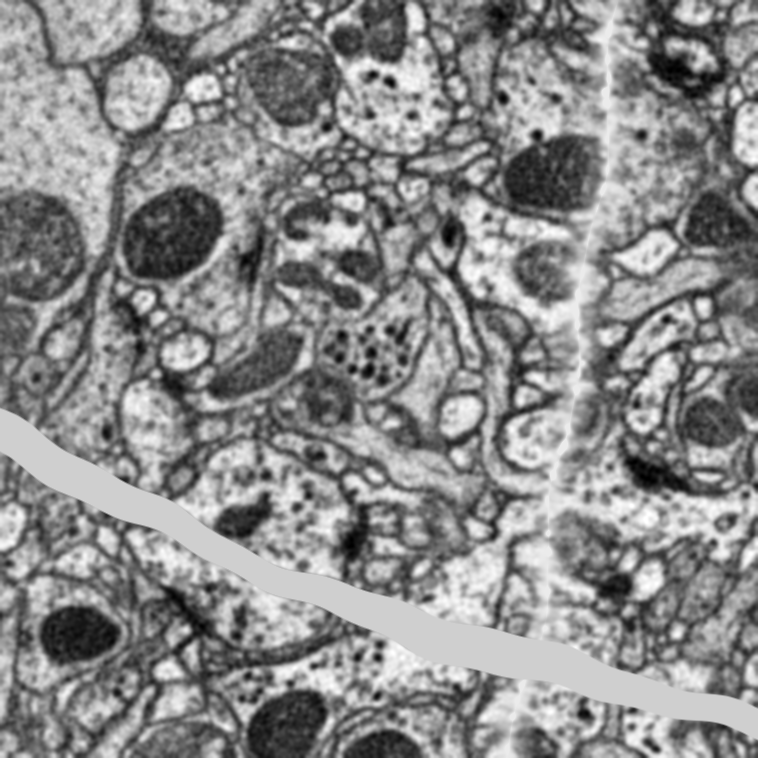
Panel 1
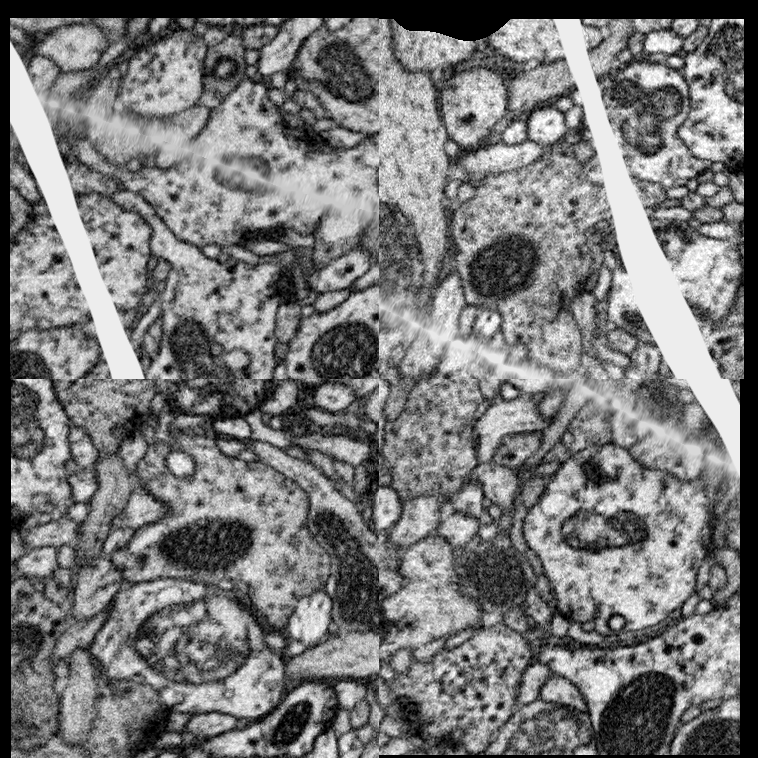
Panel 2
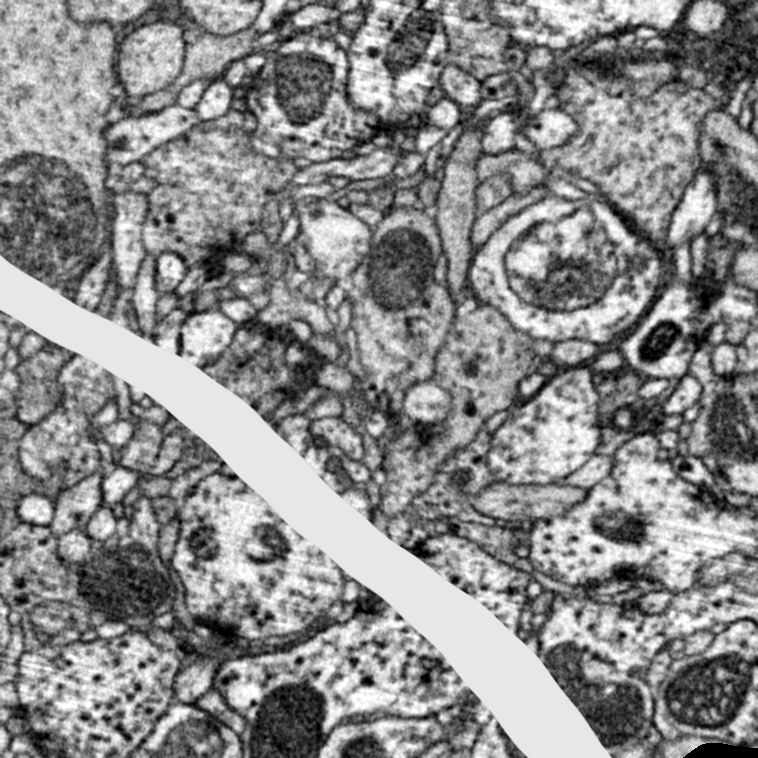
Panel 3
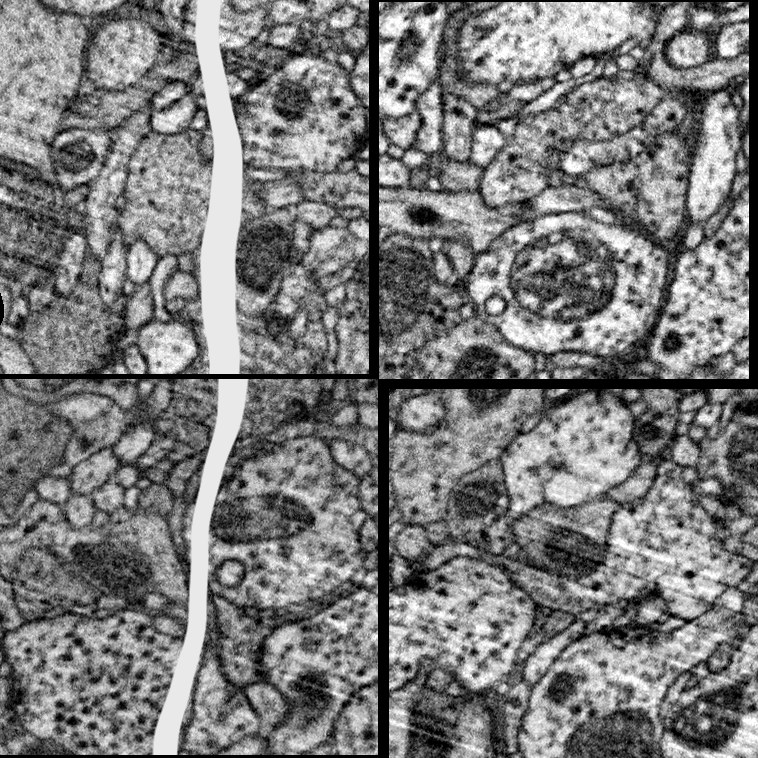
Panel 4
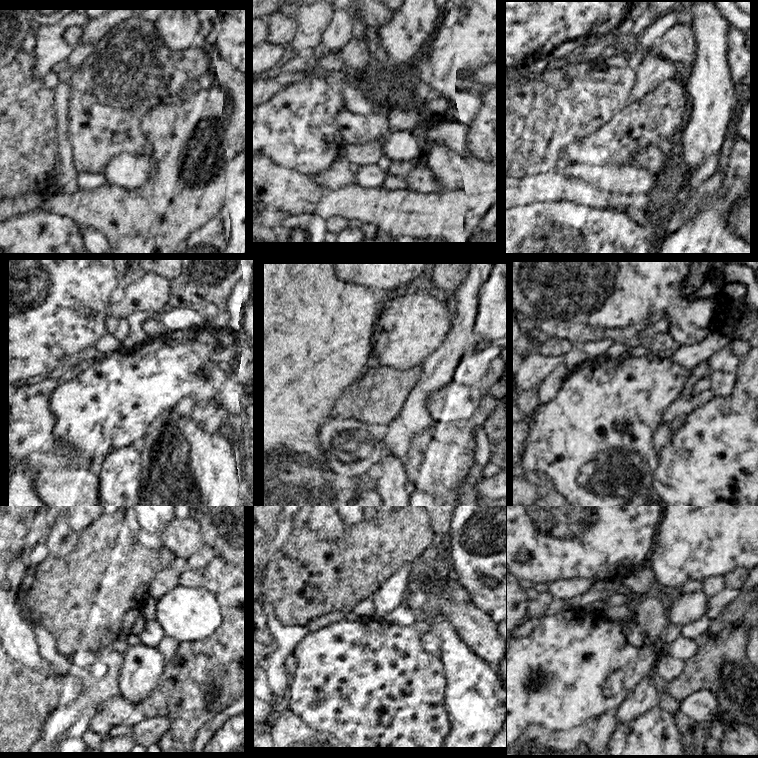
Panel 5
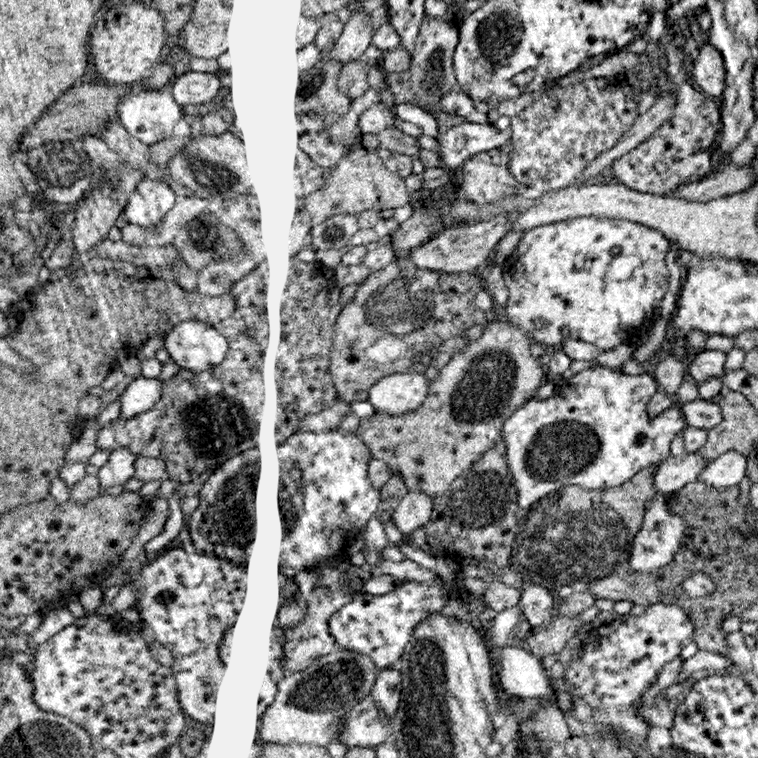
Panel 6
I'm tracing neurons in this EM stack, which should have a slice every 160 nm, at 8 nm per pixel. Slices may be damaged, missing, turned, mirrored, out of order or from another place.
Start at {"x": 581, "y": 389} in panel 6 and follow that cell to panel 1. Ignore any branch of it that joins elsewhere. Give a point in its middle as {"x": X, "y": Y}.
{"x": 526, "y": 441}

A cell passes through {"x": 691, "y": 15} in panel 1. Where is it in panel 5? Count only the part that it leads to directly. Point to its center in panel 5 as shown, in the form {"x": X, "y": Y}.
{"x": 680, "y": 43}

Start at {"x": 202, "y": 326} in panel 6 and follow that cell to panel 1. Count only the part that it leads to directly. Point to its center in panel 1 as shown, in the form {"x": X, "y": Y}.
{"x": 185, "y": 351}

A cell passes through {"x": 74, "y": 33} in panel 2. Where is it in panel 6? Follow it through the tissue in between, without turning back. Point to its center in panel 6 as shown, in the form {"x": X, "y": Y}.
{"x": 401, "y": 394}

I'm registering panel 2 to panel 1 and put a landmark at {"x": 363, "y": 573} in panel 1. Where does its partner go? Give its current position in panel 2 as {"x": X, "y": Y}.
{"x": 699, "y": 589}

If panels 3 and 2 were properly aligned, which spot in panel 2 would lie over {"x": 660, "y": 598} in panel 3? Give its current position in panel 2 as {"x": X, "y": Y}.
{"x": 295, "y": 254}

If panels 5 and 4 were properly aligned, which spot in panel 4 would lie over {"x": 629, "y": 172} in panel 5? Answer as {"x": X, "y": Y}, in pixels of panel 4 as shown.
{"x": 644, "y": 189}

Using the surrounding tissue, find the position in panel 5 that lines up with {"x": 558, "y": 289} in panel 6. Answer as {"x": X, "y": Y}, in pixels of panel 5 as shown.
{"x": 544, "y": 521}

